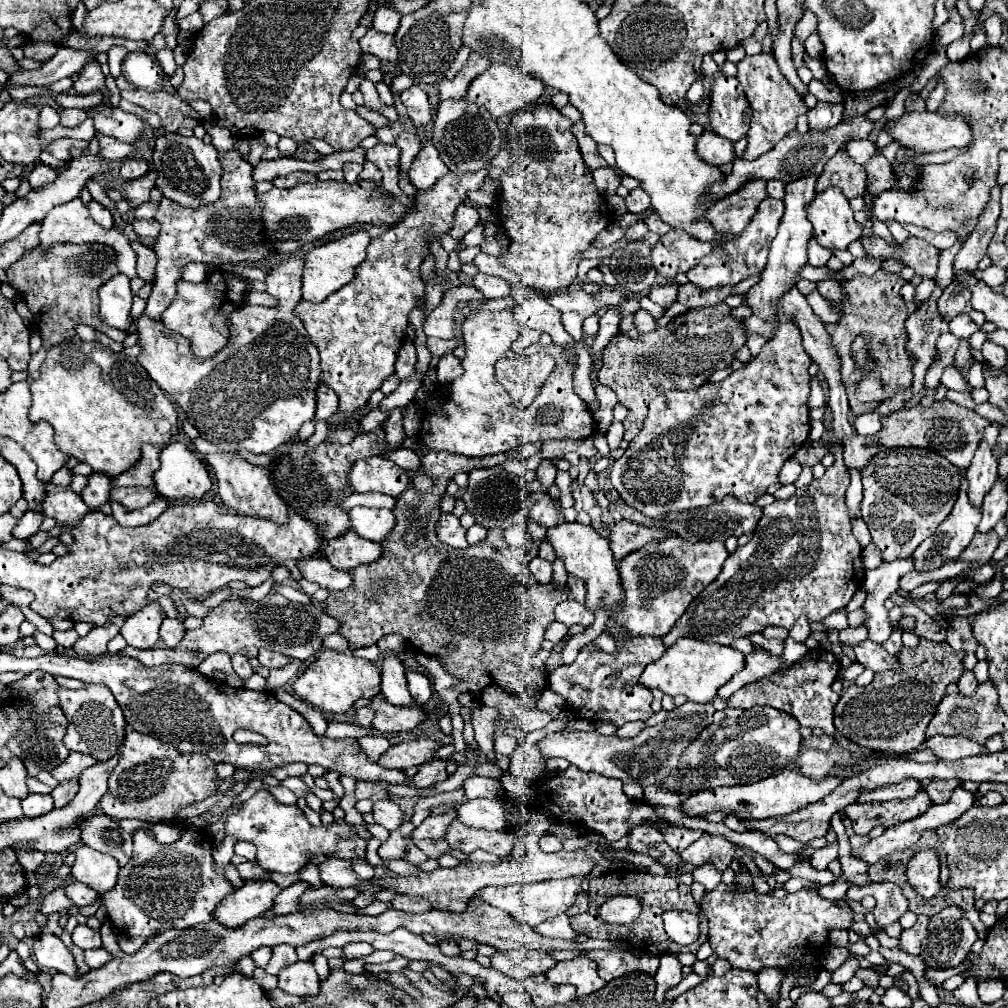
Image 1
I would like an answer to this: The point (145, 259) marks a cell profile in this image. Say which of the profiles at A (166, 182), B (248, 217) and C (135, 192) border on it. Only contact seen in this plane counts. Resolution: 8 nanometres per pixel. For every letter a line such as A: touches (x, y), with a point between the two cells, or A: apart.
A: apart
B: touches (156, 264)
C: apart

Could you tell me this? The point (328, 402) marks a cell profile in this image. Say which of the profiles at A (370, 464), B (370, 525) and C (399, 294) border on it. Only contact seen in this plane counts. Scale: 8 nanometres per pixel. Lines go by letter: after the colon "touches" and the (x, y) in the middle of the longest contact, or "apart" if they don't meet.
A: apart
B: apart
C: touches (333, 391)

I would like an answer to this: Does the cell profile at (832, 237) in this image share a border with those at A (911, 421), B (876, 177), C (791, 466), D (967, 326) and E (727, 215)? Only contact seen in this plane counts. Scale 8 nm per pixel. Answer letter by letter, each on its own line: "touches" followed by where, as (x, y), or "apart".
A: apart
B: apart
C: apart
D: apart
E: apart

